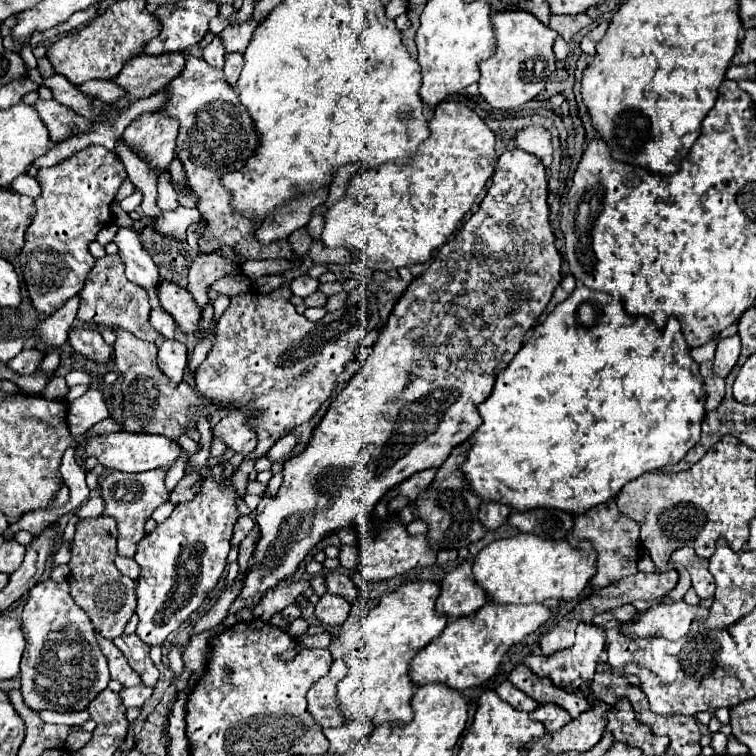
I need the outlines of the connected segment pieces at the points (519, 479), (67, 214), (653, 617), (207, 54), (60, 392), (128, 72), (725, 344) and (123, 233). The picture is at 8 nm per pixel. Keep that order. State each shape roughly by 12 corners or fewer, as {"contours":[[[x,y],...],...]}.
{"contours":[[[577,286],[493,394],[481,500],[585,514],[699,442],[705,388]],[[87,146],[39,170],[19,268],[51,316],[81,292],[89,242],[127,178]],[[653,604],[629,624],[631,640],[661,636],[679,640],[693,620],[705,619],[700,605]],[[219,36],[203,50],[203,60],[223,68],[225,48]],[[65,378],[48,382],[42,395],[50,400],[65,399],[69,387]],[[183,52],[127,60],[115,82],[127,96],[113,106],[163,90],[183,72]],[[737,334],[719,340],[713,360],[715,374],[727,374],[739,360]],[[119,228],[115,240],[125,276],[149,294],[159,270],[133,228]]]}

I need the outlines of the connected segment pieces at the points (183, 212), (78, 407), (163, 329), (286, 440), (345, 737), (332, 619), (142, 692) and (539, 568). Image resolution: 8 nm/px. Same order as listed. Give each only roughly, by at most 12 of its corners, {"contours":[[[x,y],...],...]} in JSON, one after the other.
{"contours":[[[179,206],[155,220],[163,236],[185,240],[189,224],[201,218],[197,208]],[[89,388],[71,402],[71,434],[85,434],[109,418],[99,390]],[[153,304],[151,324],[165,338],[173,338],[175,320]],[[287,434],[267,452],[273,462],[289,454],[297,436]],[[369,720],[323,728],[331,754],[345,754],[359,740],[367,740]],[[325,594],[315,616],[325,626],[341,626],[351,604],[335,594]],[[124,687],[119,694],[127,708],[143,706],[153,688]],[[515,534],[485,546],[477,584],[499,604],[575,600],[589,540]]]}

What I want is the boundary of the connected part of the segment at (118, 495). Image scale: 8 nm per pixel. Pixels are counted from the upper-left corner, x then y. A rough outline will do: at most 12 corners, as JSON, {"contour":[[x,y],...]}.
{"contour":[[167,470],[101,480],[117,554],[135,556],[143,526],[169,502]]}

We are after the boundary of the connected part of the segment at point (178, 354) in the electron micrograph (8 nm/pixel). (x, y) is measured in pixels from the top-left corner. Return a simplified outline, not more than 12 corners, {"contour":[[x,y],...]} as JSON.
{"contour":[[163,340],[157,356],[159,370],[181,382],[187,370],[187,348]]}

